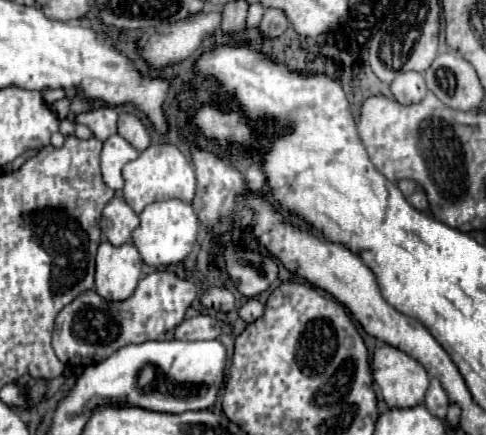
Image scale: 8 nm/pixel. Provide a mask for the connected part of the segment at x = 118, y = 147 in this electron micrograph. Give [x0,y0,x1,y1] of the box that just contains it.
[101,135,139,191]

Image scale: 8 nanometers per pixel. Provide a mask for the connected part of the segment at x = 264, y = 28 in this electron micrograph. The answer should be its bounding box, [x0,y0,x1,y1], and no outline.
[261,9,289,37]

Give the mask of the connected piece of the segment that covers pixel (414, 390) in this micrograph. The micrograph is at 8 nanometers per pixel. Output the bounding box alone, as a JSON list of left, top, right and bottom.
[373,345,429,407]

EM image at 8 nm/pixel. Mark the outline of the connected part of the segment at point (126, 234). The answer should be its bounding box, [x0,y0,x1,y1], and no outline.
[101,197,139,245]

